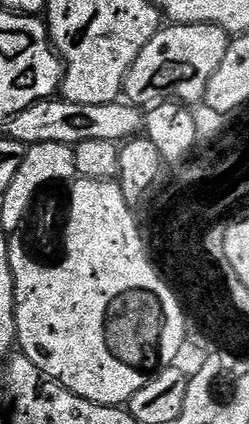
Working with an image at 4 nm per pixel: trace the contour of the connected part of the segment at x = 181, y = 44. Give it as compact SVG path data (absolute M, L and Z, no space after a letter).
M174 24L161 27L159 32L142 46L142 54L134 58L134 66L124 79L123 99L133 106L144 106L149 102L167 98L185 106L199 105L204 91L214 78L214 70L226 55L230 36L216 24Z

